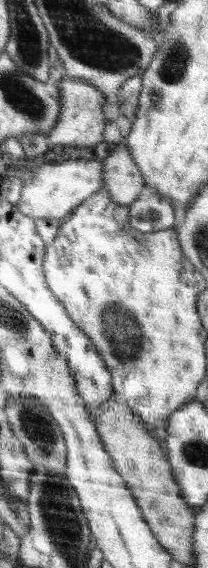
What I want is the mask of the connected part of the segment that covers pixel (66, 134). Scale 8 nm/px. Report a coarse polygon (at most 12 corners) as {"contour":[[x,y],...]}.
{"contour":[[83,79],[59,82],[51,145],[103,142],[107,97]]}

